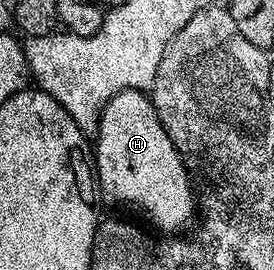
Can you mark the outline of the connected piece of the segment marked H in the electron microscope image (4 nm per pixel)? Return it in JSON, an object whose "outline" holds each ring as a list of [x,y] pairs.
{"outline":[[[127,89],[106,103],[94,134],[94,160],[105,202],[108,200],[120,209],[136,205],[136,209],[144,209],[163,229],[176,229],[188,221],[192,209],[192,197],[188,197],[191,176],[170,135],[166,135],[147,92]]]}

